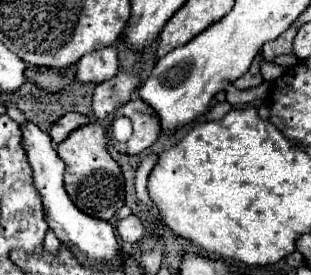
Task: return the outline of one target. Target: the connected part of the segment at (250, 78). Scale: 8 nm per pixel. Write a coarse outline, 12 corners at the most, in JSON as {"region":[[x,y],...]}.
{"region":[[256,56],[250,70],[234,82],[236,88],[246,90],[262,84],[260,62]]}

